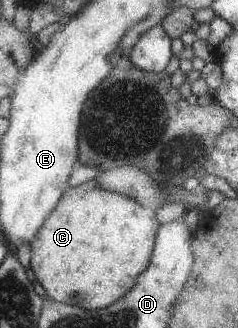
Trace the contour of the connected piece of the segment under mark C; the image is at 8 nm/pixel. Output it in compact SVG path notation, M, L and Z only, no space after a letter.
M94 179L74 187L68 186L29 241L29 266L35 277L34 282L41 285L46 297L51 300L78 306L83 310L102 309L122 297L132 287L136 275L146 269L158 226L154 211L130 196L100 189Z

